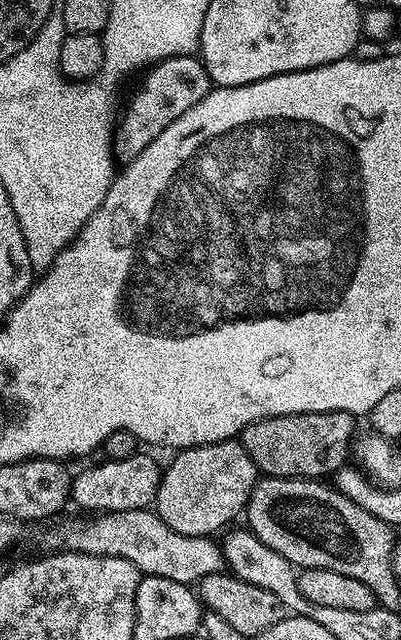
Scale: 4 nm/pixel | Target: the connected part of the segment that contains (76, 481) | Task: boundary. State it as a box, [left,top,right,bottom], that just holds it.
[72,450,162,514]

